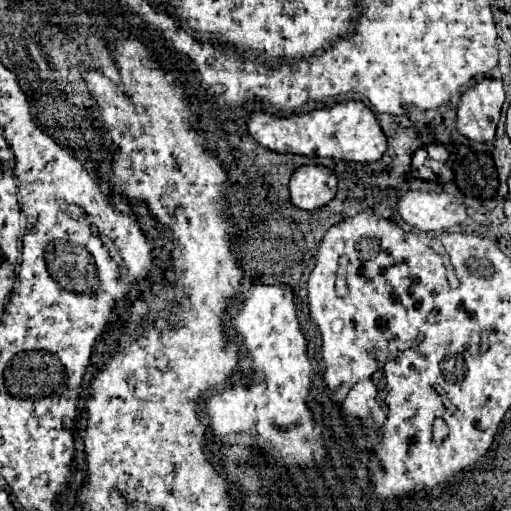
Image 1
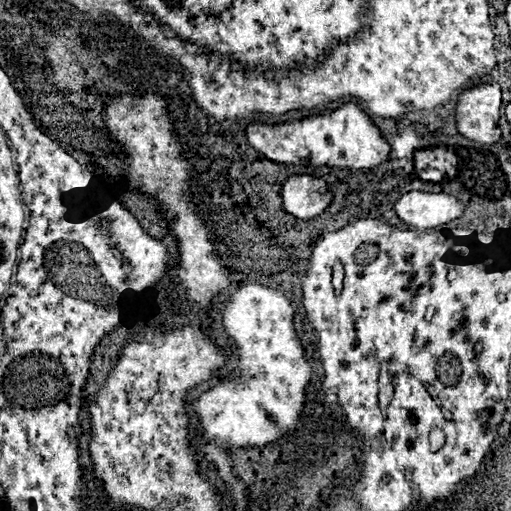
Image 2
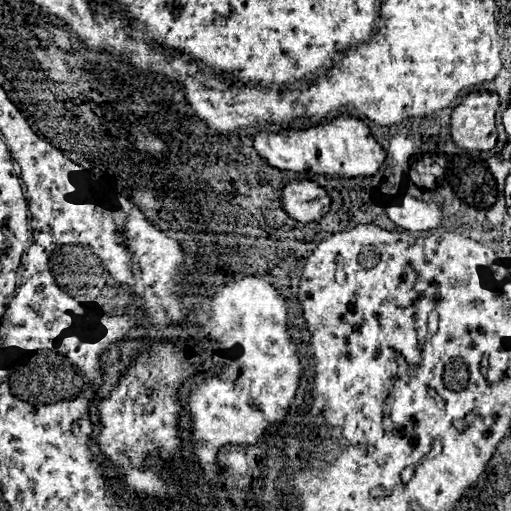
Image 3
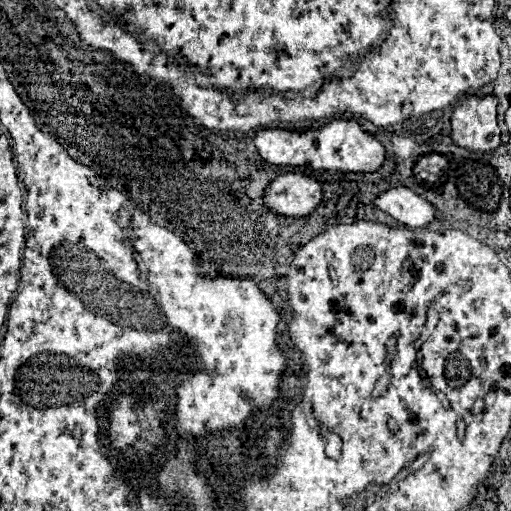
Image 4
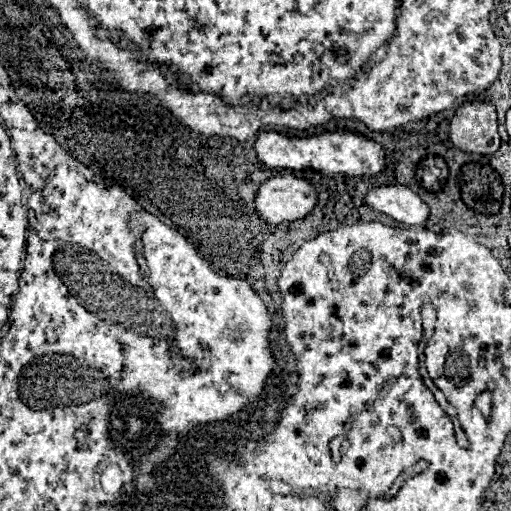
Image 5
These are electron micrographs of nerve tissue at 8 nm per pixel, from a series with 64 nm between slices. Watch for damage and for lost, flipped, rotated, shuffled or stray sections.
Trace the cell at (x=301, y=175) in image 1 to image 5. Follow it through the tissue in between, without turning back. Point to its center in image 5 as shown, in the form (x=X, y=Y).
(x=285, y=199)

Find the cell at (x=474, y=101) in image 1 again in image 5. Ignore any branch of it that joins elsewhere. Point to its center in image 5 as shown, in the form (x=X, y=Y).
(x=475, y=128)

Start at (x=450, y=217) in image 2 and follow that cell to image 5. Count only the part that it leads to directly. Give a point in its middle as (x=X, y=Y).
(x=399, y=202)

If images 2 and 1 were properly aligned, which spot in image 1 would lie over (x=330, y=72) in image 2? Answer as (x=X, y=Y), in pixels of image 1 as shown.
(x=332, y=75)

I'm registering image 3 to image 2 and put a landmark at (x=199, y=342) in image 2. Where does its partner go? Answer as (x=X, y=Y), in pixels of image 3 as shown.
(x=201, y=339)

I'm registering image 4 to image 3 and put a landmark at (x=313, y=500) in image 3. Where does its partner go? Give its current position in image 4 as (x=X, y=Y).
(x=315, y=489)

